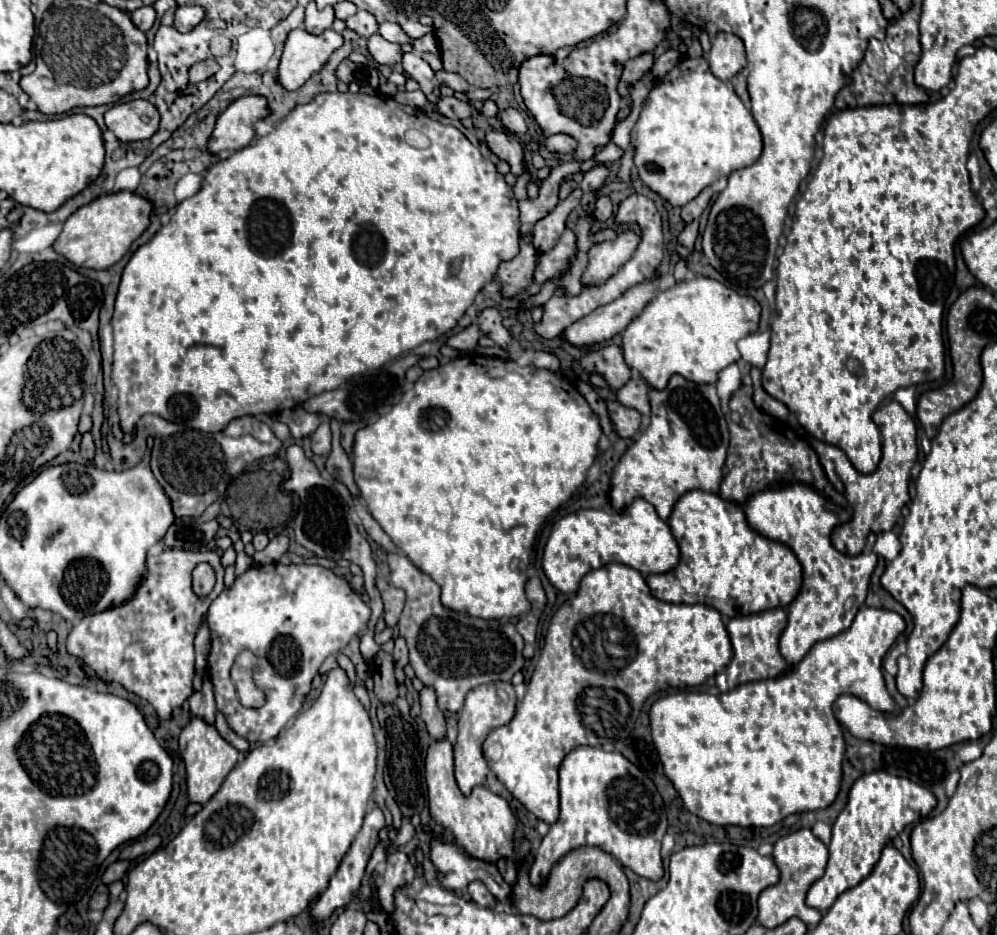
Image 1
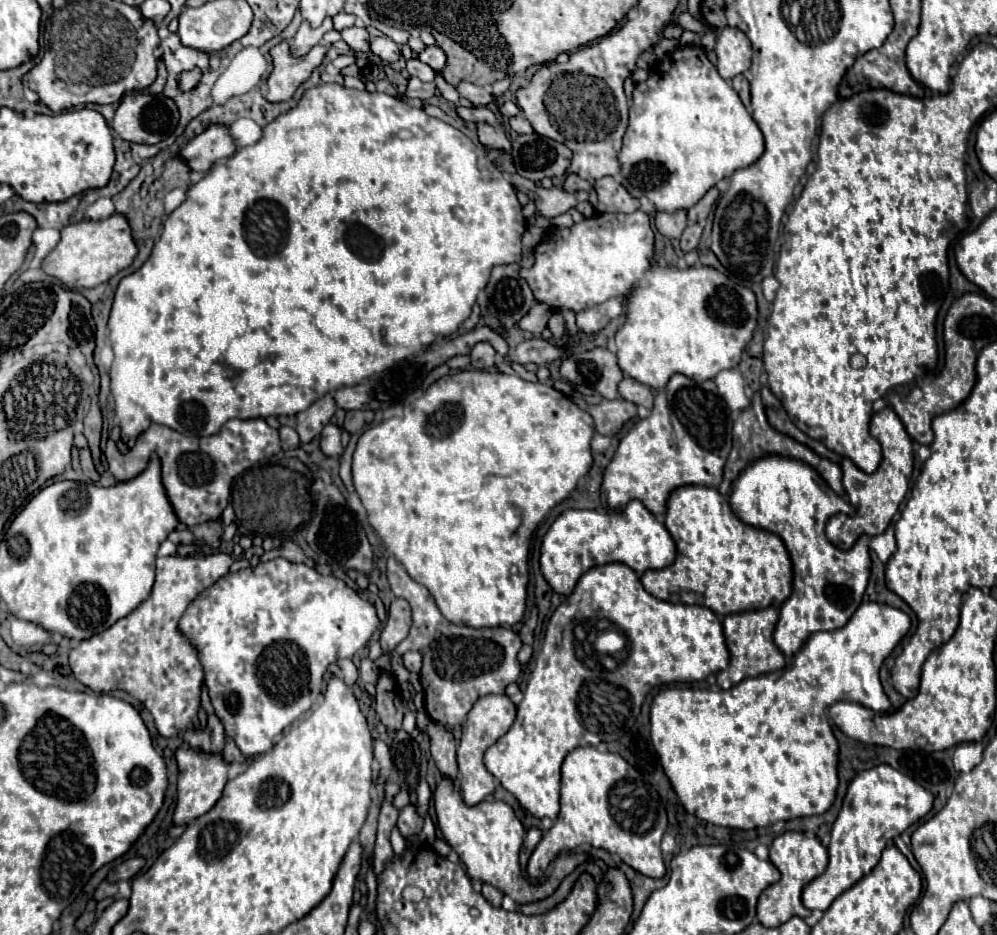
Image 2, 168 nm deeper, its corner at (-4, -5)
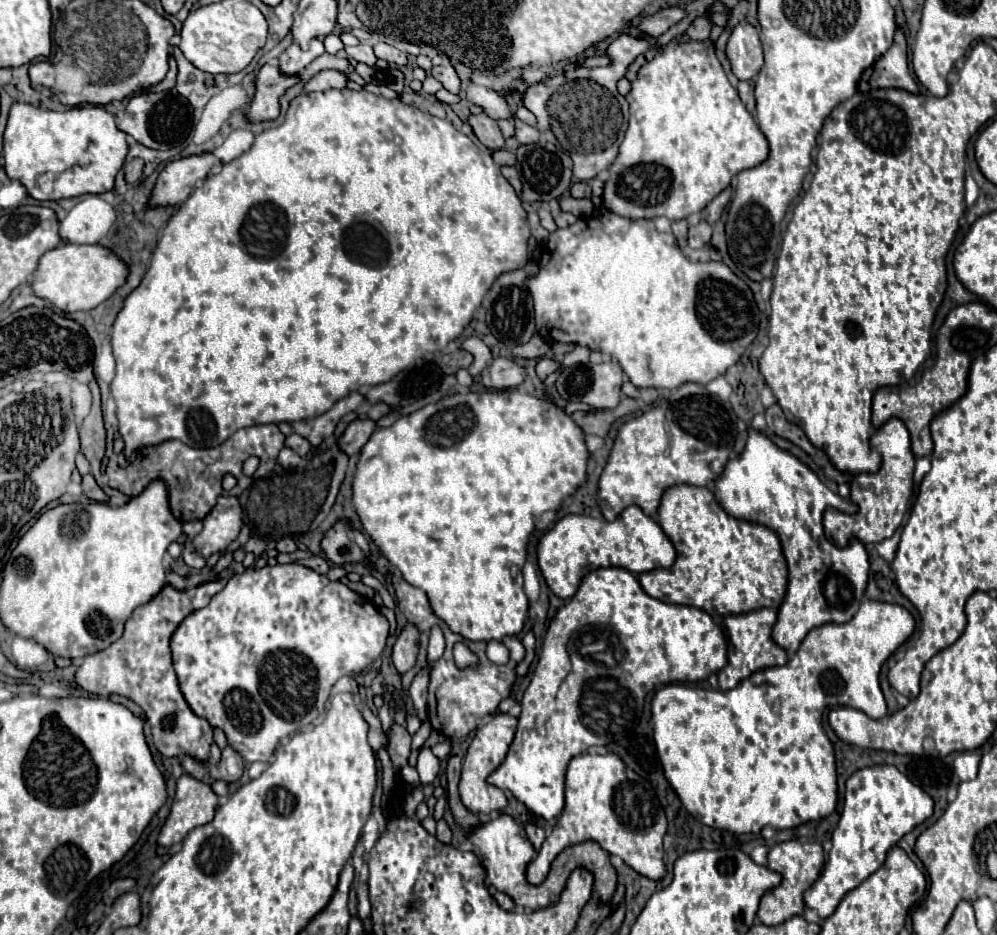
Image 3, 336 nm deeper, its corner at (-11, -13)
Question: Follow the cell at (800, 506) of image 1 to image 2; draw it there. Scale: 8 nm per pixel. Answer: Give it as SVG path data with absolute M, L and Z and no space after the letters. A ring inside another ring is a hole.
M775 455L751 463L739 475L733 483L729 503L743 523L779 535L791 555L793 595L783 603L775 627L775 645L783 655L797 655L801 643L809 639L809 631L835 631L837 627L845 627L849 615L861 605L869 581L871 537L861 535L855 549L841 551L825 537L825 525L829 517L837 513L852 512L853 515L852 505L835 495L807 463Z

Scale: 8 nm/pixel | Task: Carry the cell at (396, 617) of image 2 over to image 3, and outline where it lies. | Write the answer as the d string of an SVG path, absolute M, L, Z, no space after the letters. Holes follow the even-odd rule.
M406 625L404 631L398 635L392 651L392 663L400 675L404 675L408 669L414 667L416 655L418 655L418 629L414 625Z

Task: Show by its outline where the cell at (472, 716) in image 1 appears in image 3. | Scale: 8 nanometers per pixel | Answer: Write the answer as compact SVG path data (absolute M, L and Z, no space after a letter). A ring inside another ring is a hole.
M498 713L494 717L490 717L490 721L486 721L474 735L470 747L468 747L468 753L464 757L464 763L462 763L462 779L460 779L460 797L462 797L462 803L472 811L472 813L490 813L490 811L502 811L506 807L506 795L502 789L486 783L486 777L500 767L500 763L504 761L506 753L508 753L508 747L514 739L514 733L516 733L516 723L518 719L516 717L510 717L510 715L504 715L504 713Z

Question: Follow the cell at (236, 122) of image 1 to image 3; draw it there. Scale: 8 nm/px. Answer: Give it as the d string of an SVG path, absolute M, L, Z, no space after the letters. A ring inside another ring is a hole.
M212 153L168 163L158 175L158 181L148 199L148 207L156 209L180 205L192 193L196 181L204 181L216 163L220 161Z

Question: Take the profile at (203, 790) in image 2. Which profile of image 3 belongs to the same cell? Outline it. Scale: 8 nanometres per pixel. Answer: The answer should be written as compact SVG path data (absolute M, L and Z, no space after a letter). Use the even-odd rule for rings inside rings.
M182 775L176 785L176 797L170 815L164 821L156 843L170 847L180 843L194 827L210 823L216 811L216 803L218 797L210 785L196 781L190 775Z

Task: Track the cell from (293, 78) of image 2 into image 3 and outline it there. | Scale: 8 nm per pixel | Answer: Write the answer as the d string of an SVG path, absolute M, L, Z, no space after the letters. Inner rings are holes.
M264 65L260 67L256 81L254 81L254 95L250 101L250 107L246 111L246 119L252 123L260 121L274 121L280 113L280 97L282 93L292 87L298 79L296 77L286 77L280 73L276 65Z

